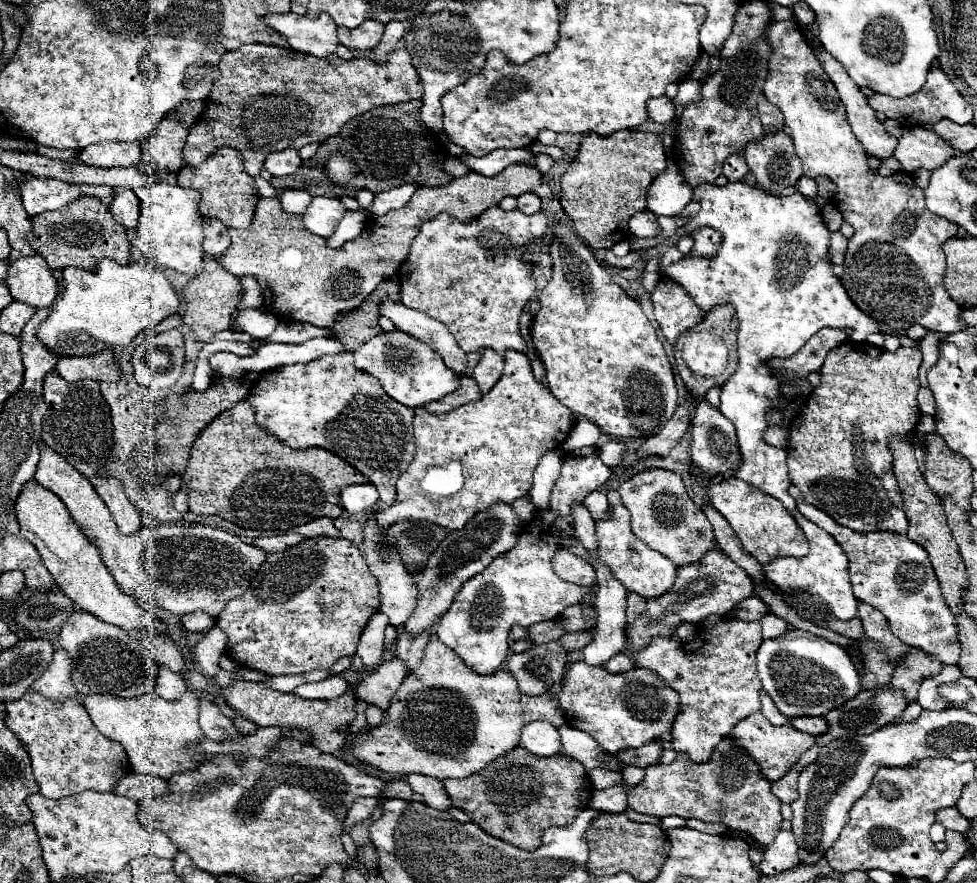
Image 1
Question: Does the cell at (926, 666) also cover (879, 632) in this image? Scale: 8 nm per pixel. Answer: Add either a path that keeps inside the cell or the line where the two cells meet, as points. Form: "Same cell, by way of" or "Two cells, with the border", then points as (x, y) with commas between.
Two cells, with the border (888, 686), (890, 680), (893, 678), (893, 673), (897, 665), (900, 664), (900, 662), (903, 661), (905, 657), (909, 656), (912, 653), (913, 649)

